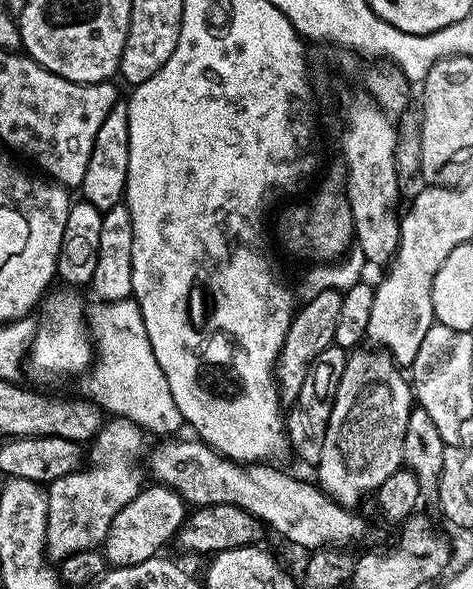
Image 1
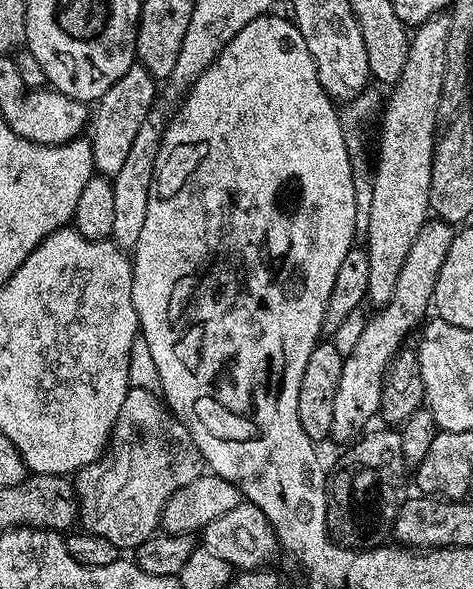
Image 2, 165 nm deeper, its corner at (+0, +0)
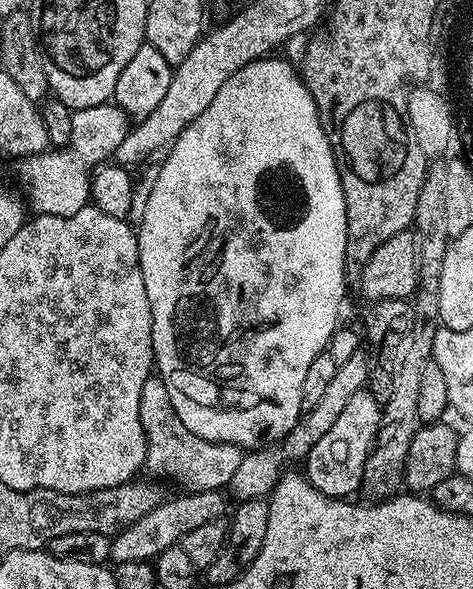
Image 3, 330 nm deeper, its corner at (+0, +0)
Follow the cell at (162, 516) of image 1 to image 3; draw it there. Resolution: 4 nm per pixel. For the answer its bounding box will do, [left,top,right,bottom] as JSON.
[227,350,370,503]

